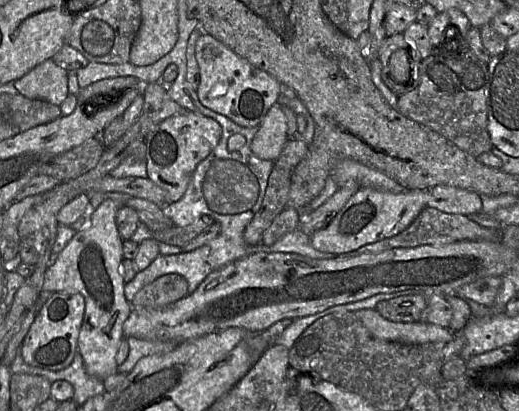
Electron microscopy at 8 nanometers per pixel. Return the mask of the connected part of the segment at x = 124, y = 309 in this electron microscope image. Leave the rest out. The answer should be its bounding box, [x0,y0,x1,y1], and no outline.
[43,199,132,381]

